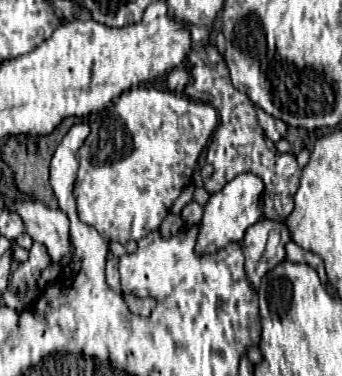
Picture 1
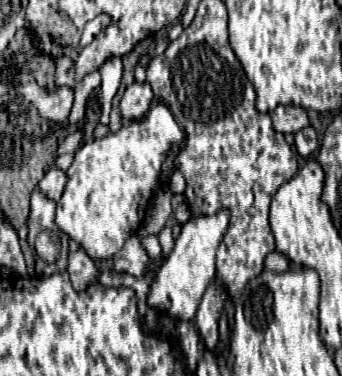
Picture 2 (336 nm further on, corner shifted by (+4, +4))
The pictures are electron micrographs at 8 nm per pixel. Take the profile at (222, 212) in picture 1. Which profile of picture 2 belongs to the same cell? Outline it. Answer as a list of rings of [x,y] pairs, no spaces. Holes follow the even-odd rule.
[[[220,211],[212,217],[192,217],[188,223],[184,223],[172,253],[156,269],[154,279],[150,283],[148,305],[152,309],[168,313],[170,317],[180,321],[194,319],[206,287],[216,277],[214,259],[216,259],[216,249],[226,233],[226,227],[228,227],[228,211]]]

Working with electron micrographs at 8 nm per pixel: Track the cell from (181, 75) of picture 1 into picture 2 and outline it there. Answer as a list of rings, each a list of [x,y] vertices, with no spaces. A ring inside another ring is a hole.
[[[132,83],[126,87],[122,99],[120,99],[120,115],[126,121],[142,119],[152,103],[152,89],[148,83]]]

